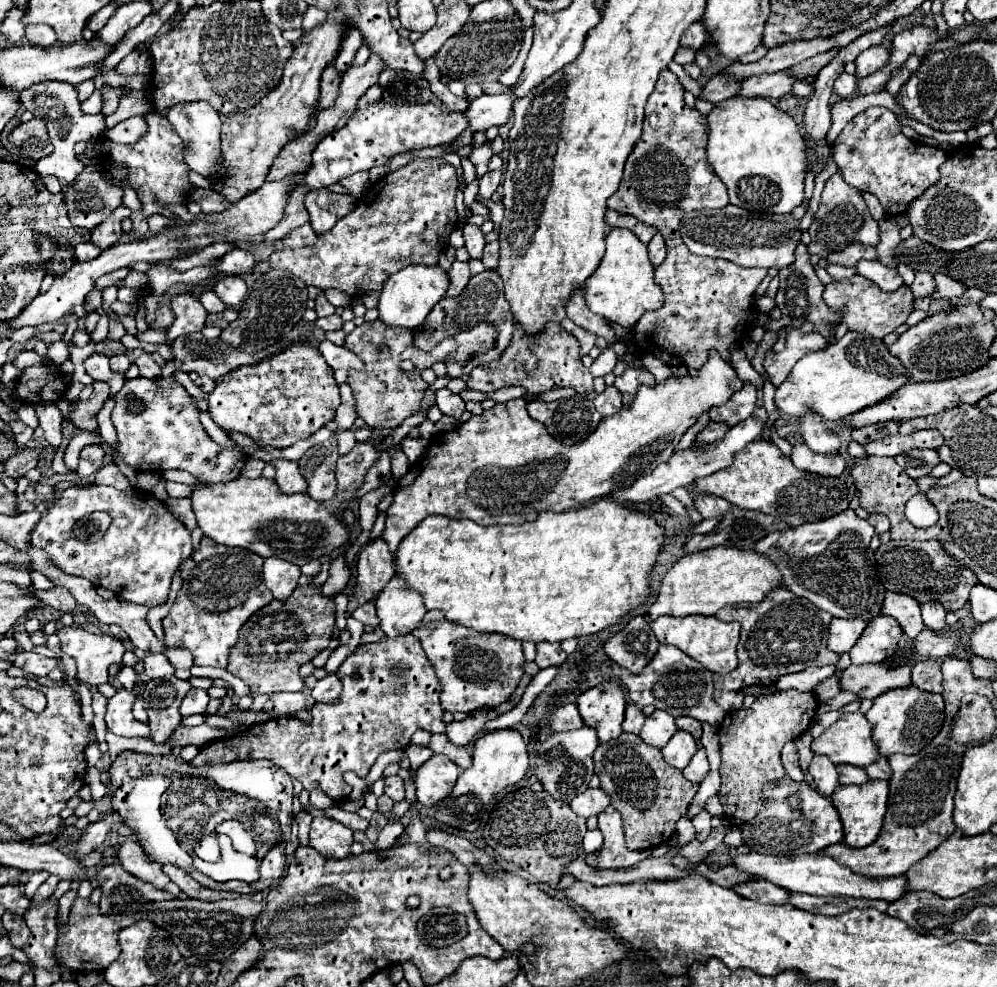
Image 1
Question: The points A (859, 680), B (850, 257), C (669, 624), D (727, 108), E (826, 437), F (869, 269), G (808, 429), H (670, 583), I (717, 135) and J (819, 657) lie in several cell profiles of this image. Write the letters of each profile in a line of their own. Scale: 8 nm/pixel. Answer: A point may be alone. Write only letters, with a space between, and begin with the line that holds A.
A
B
C
D I
E G
F
H
J

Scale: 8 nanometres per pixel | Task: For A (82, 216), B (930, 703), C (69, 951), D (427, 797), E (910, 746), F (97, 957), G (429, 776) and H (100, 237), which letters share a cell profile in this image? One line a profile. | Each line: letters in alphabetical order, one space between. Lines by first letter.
A
B E
C F
D G
H

